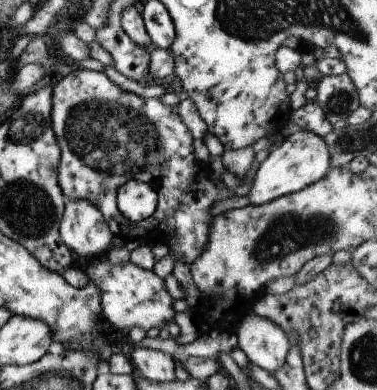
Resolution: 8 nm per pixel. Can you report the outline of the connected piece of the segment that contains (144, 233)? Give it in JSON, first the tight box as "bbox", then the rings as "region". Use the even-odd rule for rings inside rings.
{"bbox":[51,66,232,265],"region":[[[74,66],[69,75],[53,86],[51,123],[57,143],[61,147],[57,175],[64,197],[73,201],[83,199],[93,203],[101,211],[111,233],[121,237],[124,243],[137,241],[149,245],[155,241],[164,241],[171,253],[177,255],[175,262],[181,261],[185,265],[191,265],[207,247],[207,235],[214,217],[211,211],[215,203],[221,199],[231,199],[232,195],[227,186],[219,187],[211,179],[210,163],[197,160],[193,154],[194,137],[177,114],[159,98],[145,99],[133,92],[126,92],[107,78],[105,72]],[[129,180],[148,183],[158,195],[155,213],[139,223],[133,223],[123,217],[117,207],[118,189]]]}

